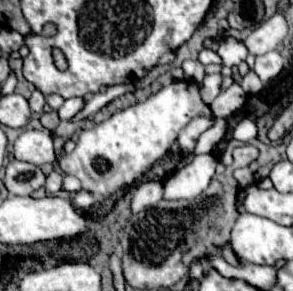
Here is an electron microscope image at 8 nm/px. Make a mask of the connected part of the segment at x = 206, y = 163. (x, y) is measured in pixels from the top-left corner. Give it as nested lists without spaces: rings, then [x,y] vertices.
[[[199,154],[195,160],[173,172],[163,184],[163,198],[165,200],[183,200],[195,198],[207,190],[215,176],[217,158],[213,154]]]

